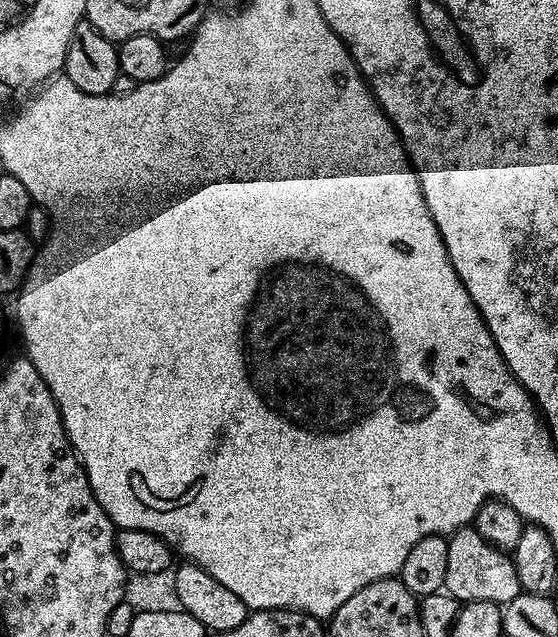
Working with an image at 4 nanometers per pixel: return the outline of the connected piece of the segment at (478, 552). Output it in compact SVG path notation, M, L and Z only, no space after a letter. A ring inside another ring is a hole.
M472 525L461 527L448 536L447 577L444 590L458 601L491 601L498 605L509 603L522 594L521 582L513 568L512 558L506 552L493 547L479 535Z

